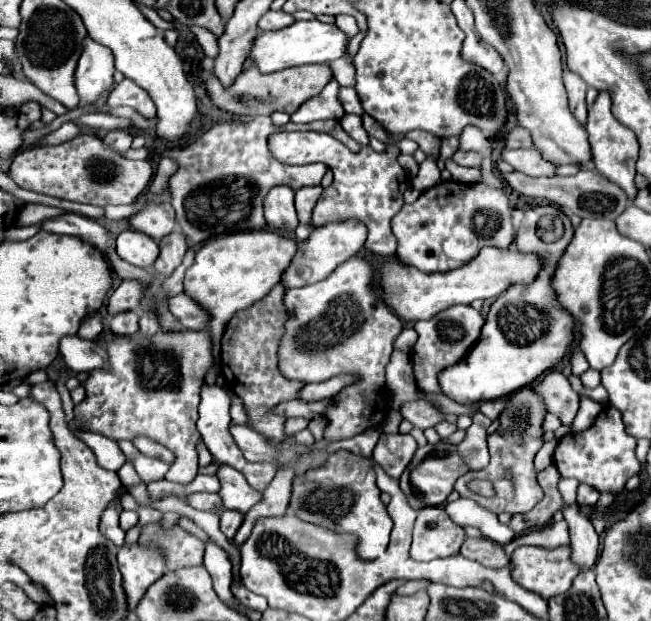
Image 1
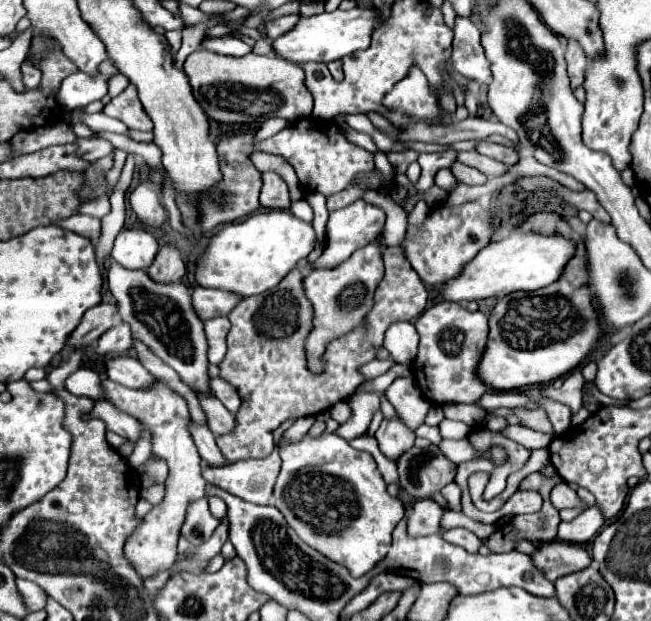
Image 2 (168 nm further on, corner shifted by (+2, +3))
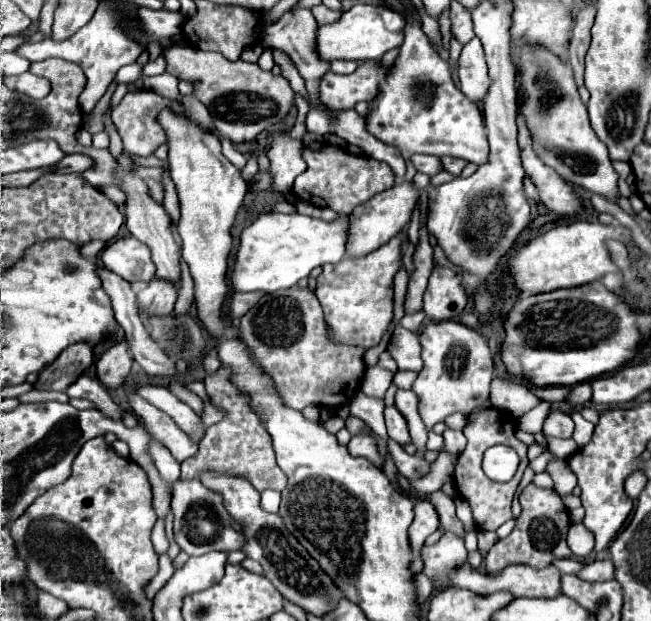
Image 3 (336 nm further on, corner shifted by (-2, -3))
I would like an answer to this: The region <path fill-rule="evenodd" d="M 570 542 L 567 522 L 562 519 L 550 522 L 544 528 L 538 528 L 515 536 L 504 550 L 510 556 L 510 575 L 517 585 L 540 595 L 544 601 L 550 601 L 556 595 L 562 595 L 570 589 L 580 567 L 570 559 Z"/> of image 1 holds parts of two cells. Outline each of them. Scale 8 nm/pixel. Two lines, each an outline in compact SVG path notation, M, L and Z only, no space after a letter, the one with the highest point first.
M562 519L561 521L551 521L550 524L544 528L538 528L515 536L507 545L504 545L504 550L507 555L511 556L511 552L514 551L516 547L535 546L551 549L568 546L569 542L567 522Z
M535 546L516 547L510 556L510 575L517 585L540 595L544 601L550 601L556 595L562 595L570 589L580 567L570 559L570 547L542 548Z

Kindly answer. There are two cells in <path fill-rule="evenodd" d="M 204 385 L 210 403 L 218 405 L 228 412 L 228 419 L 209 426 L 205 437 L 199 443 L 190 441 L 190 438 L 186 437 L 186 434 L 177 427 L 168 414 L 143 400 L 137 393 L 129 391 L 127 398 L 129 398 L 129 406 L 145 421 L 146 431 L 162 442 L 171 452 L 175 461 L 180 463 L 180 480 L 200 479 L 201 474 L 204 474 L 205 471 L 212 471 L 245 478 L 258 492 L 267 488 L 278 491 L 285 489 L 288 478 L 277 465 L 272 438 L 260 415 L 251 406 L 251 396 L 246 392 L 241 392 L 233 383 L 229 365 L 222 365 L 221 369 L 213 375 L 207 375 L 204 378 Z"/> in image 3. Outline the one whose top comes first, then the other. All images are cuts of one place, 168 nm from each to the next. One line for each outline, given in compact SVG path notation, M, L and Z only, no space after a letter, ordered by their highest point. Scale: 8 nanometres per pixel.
M222 365L213 375L204 378L204 385L210 403L228 412L228 419L209 426L205 437L198 443L198 452L193 457L180 462L180 480L200 479L205 471L239 476L248 480L258 492L272 488L282 491L288 478L276 461L272 438L267 432L258 412L251 406L251 396L241 392L232 380L232 371Z
M132 391L127 393L127 398L129 398L129 406L145 421L146 431L162 442L176 462L184 462L187 458L196 455L198 443L190 441L168 414Z

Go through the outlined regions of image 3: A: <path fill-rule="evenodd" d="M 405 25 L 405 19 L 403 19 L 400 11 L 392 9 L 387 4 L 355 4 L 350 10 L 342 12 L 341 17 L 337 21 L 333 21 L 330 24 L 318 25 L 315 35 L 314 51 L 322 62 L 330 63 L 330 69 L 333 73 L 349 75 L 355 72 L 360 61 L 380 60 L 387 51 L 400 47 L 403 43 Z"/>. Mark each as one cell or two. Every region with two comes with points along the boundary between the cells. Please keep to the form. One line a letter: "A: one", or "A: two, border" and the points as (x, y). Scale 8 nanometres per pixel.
A: two, border (358, 62), (356, 60), (333, 60), (330, 63)

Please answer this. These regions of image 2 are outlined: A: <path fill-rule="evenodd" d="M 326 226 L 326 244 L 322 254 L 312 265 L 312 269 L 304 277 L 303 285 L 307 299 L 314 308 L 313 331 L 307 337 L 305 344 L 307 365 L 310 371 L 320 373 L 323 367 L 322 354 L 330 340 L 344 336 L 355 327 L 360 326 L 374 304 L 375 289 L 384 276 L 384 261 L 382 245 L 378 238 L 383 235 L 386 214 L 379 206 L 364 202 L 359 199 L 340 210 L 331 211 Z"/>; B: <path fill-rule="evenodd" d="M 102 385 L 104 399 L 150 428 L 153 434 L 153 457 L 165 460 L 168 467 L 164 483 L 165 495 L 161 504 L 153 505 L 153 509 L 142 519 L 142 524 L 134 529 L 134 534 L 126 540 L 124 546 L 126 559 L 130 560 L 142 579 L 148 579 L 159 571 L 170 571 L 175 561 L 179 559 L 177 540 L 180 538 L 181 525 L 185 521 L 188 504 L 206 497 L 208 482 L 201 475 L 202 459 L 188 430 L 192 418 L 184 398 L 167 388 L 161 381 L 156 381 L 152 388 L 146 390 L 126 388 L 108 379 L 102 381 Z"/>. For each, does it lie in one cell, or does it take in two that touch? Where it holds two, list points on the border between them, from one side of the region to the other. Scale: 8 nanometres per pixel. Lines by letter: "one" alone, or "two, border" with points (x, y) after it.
A: two, border (377, 241), (374, 240), (359, 247), (335, 267), (312, 268)
B: one

